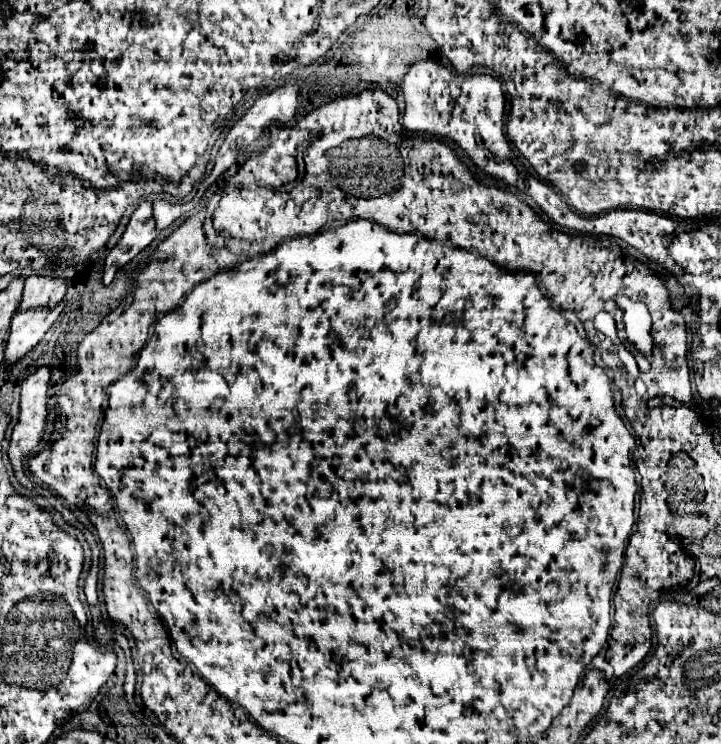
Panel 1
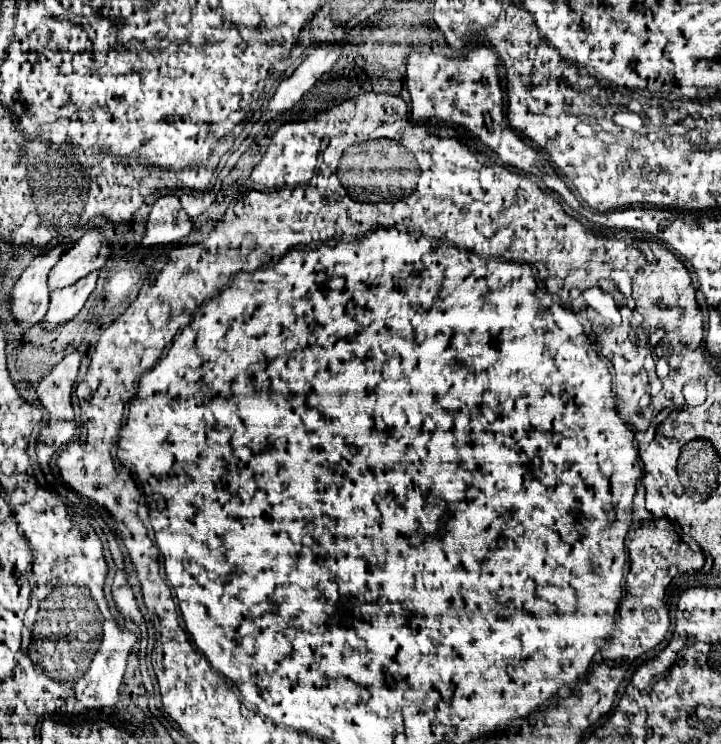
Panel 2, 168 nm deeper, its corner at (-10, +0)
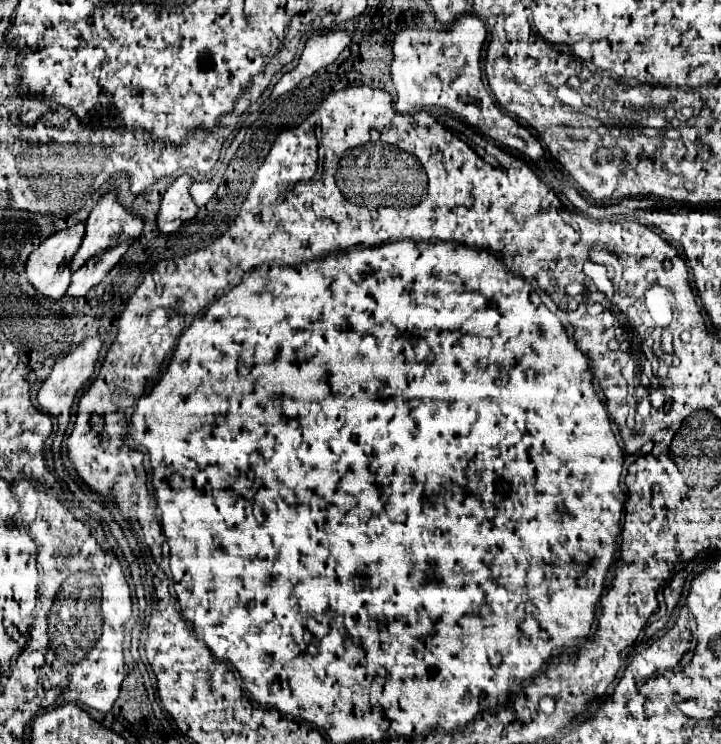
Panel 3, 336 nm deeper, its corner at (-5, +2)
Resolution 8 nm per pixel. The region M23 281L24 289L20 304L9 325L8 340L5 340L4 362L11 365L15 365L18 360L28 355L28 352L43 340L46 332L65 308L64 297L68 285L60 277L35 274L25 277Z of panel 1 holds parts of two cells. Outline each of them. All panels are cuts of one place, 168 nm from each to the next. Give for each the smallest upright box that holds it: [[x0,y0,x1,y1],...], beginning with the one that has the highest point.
[[17,275,67,312],[4,301,65,365]]

